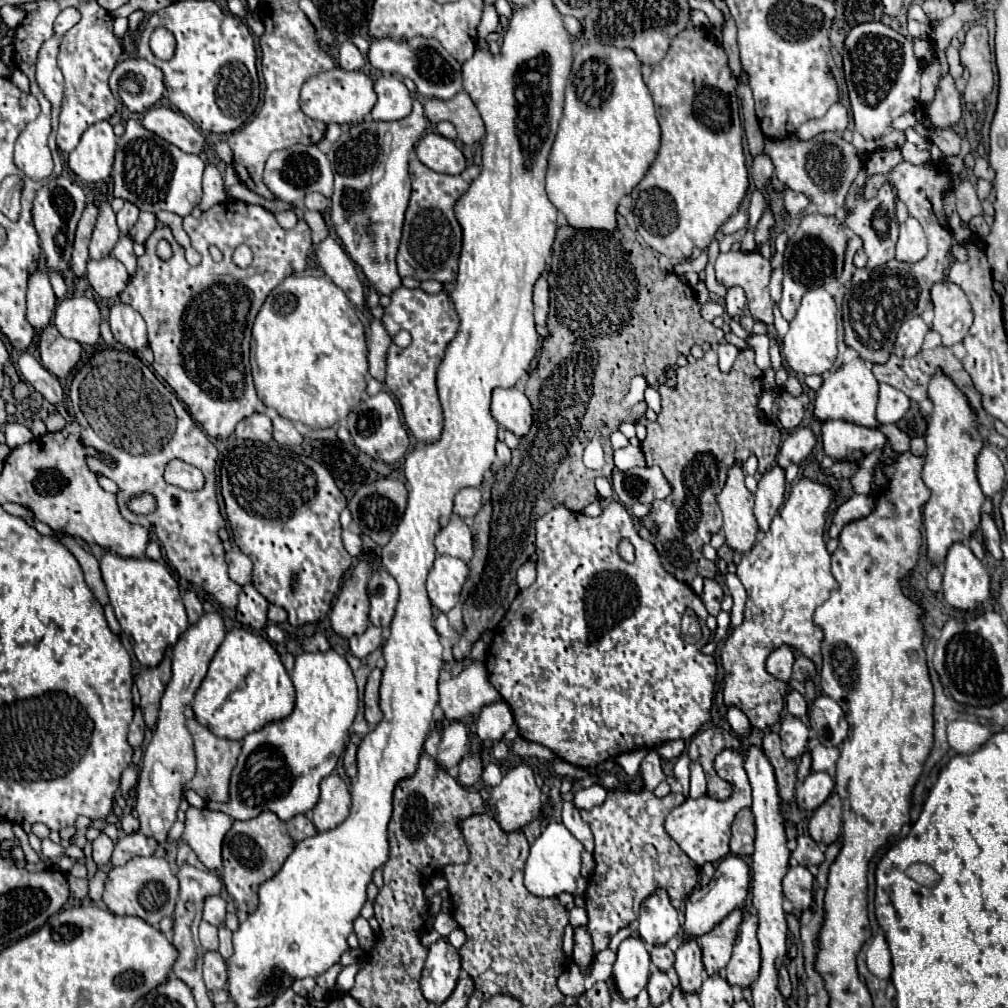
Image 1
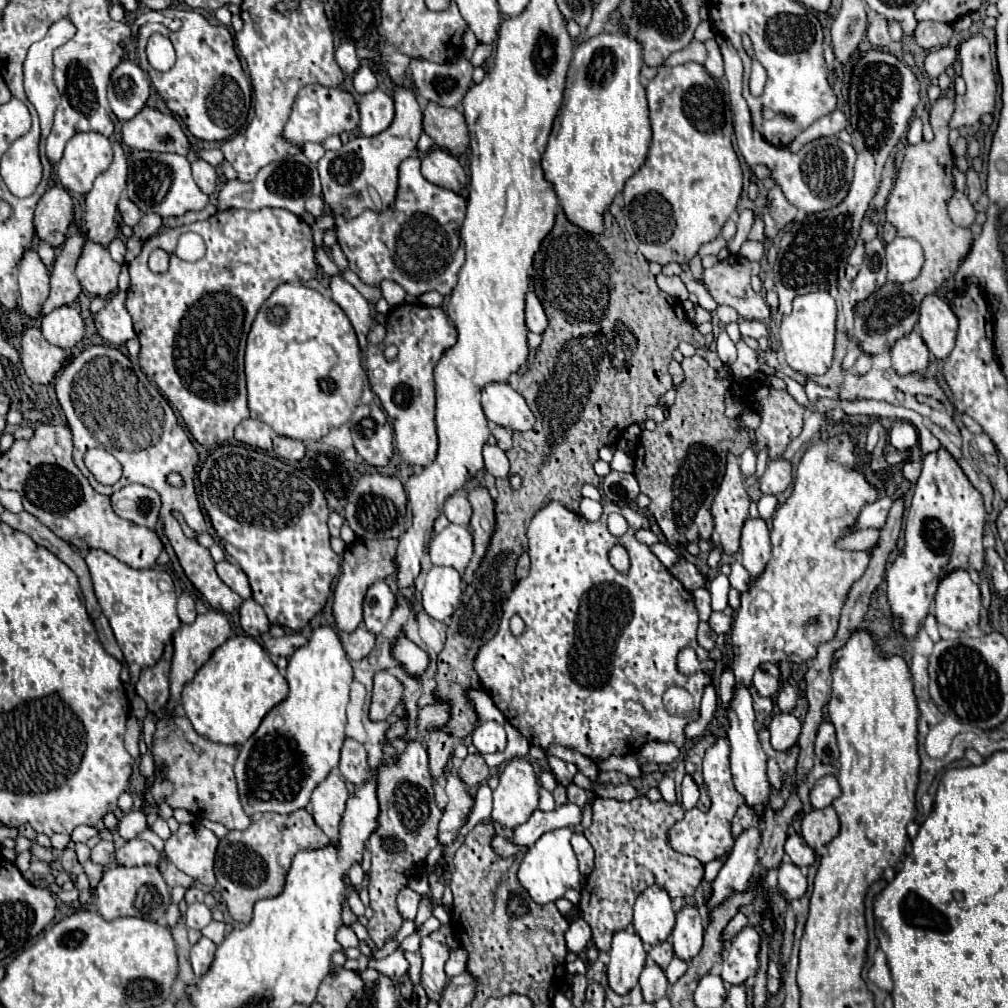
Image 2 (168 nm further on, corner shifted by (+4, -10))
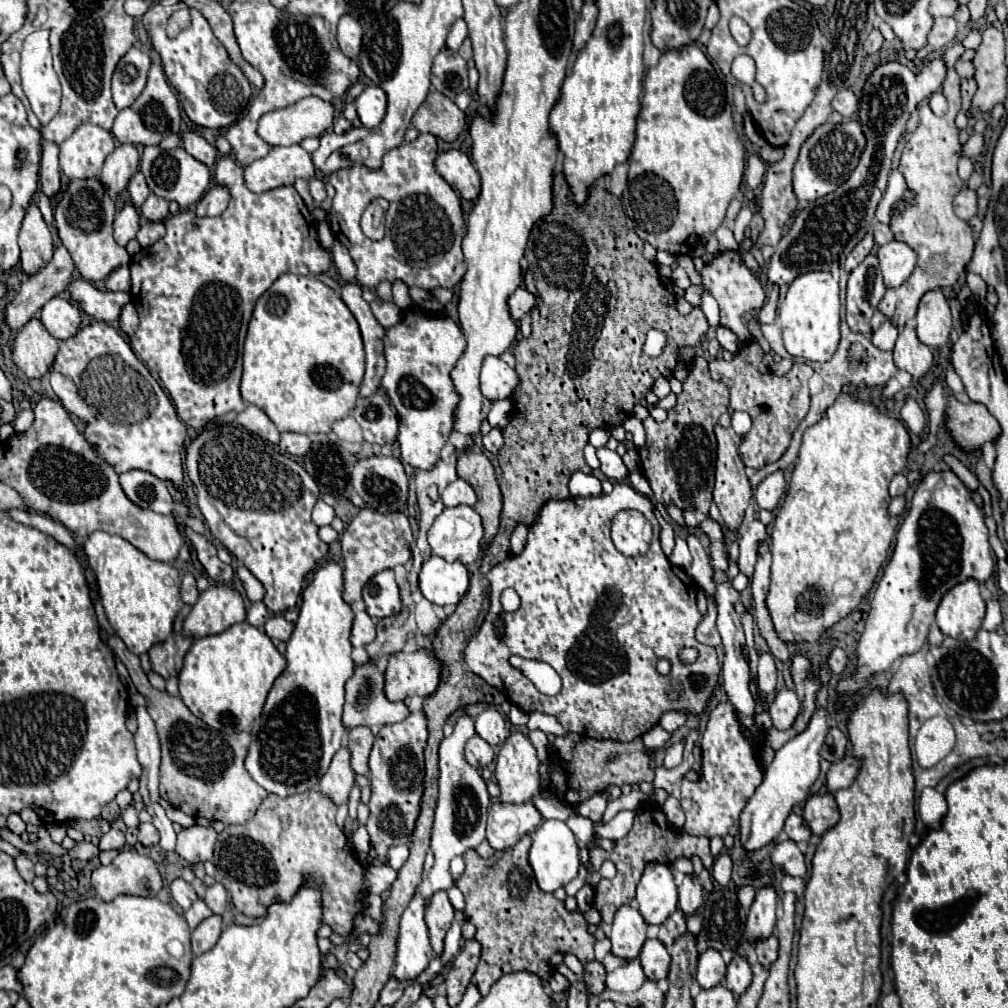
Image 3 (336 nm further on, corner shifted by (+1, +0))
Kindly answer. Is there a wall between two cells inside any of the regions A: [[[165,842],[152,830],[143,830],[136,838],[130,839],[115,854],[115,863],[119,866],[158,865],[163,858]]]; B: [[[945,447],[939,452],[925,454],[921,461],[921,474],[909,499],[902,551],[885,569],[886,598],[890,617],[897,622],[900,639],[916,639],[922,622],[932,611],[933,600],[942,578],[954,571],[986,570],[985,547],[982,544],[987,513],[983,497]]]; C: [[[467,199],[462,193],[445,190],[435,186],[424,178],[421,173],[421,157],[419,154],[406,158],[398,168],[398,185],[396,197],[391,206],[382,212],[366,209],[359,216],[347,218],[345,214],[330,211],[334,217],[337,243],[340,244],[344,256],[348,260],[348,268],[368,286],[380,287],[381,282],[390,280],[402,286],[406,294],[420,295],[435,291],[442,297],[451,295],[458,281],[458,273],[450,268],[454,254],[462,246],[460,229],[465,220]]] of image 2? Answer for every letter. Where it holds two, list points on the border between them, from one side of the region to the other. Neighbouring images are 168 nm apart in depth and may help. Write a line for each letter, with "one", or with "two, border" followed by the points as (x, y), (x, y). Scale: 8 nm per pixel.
A: two, border (136, 837), (151, 843), (161, 853)
B: one
C: one

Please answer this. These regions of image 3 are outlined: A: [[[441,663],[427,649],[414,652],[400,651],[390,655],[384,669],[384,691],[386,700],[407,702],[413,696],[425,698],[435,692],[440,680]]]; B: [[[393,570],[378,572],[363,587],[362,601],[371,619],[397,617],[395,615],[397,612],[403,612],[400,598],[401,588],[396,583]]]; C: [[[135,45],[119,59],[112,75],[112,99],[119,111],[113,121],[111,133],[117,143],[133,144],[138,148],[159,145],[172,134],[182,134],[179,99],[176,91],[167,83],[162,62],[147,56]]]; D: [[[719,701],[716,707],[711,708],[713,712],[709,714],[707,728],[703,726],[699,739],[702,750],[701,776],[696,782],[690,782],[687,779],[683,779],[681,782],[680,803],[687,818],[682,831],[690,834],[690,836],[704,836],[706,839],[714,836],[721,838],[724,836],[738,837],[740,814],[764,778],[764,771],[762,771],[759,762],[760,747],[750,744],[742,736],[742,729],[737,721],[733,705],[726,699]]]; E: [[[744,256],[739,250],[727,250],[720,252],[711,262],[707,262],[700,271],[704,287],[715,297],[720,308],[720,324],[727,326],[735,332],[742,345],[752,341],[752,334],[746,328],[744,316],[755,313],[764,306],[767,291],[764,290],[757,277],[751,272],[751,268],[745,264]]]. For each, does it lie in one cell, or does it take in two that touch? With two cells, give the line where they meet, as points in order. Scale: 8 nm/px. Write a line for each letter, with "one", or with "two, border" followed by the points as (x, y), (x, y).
A: one
B: one
C: two, border (153, 58), (147, 74), (146, 84), (140, 94), (127, 107), (119, 111)
D: one
E: one

